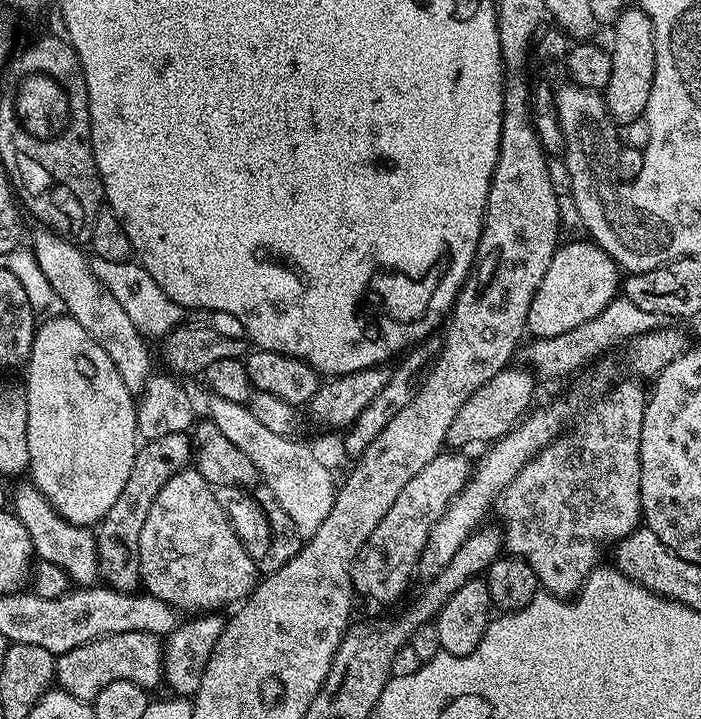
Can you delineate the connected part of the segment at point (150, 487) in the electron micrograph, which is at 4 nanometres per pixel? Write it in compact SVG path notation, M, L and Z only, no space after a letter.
M188 432L144 440L137 447L134 466L130 466L130 478L126 478L122 494L118 494L114 506L106 510L106 518L102 518L94 528L100 559L100 575L107 587L116 588L119 592L136 592L141 587L140 543L146 518L154 506L154 498L158 498L158 494L170 478L185 471L193 460L194 440Z

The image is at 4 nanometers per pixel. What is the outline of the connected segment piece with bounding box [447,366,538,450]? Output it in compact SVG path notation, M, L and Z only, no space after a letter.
M509 366L502 369L490 382L478 386L456 414L448 430L447 443L453 449L464 450L467 444L487 446L500 436L505 436L520 423L522 417L533 407L532 395L536 392L537 377L527 367Z

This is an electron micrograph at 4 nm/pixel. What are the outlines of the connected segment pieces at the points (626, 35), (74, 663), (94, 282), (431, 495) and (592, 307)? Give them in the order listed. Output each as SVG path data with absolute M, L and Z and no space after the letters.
M639 6L625 7L615 24L611 25L610 32L612 69L609 82L602 90L602 97L612 120L618 124L627 124L643 117L646 102L649 101L650 86L654 82L656 59L650 18Z
M123 632L122 634L110 634L97 640L86 642L69 652L62 652L56 656L55 683L66 694L74 694L79 700L93 701L96 695L110 682L134 682L138 687L145 690L161 687L164 678L164 649L161 637L149 632Z
M37 227L37 232L32 236L31 251L36 254L36 261L42 266L46 278L52 283L52 289L57 296L64 300L67 315L82 326L92 337L110 354L110 362L122 374L122 382L126 382L128 389L134 394L139 394L148 387L148 379L154 374L152 356L148 353L146 337L143 332L134 326L130 314L118 302L114 294L110 294L108 287L96 277L96 269L79 252L73 241L64 239L51 228Z
M456 450L441 451L414 478L410 478L386 510L386 514L374 526L370 538L358 550L352 561L352 587L357 593L372 600L396 600L408 588L408 579L417 571L420 555L428 541L430 530L438 518L442 518L449 502L466 486L472 475L473 465Z
M583 239L572 240L569 244L561 243L557 247L550 266L546 266L546 274L542 274L542 282L530 302L527 331L533 337L552 338L554 335L572 330L582 322L589 322L590 319L605 310L607 304L621 291L622 272L616 261L609 258L598 245L592 243L591 239Z

